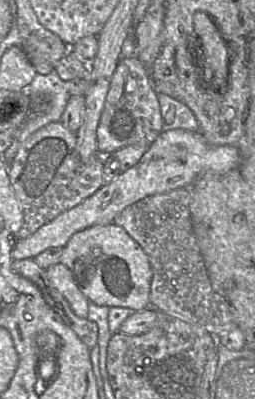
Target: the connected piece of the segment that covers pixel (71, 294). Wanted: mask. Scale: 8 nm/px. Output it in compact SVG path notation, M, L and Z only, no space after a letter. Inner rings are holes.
M58 263L46 269L47 277L69 303L72 311L80 318L87 318L89 300L80 290L73 272L64 264Z

